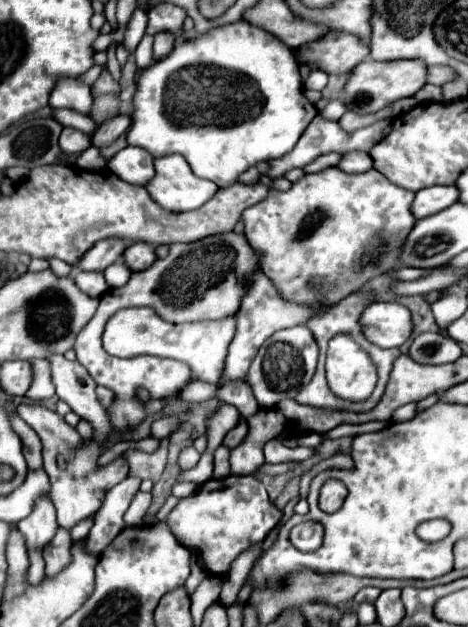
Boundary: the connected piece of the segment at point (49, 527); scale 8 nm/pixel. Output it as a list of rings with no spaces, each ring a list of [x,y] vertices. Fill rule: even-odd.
[[[48,497],[38,499],[34,511],[18,521],[18,531],[24,535],[26,539],[26,547],[28,551],[44,551],[46,545],[50,545],[50,541],[54,539],[56,531],[58,531],[58,523],[56,523],[56,509],[52,505],[52,501]]]

